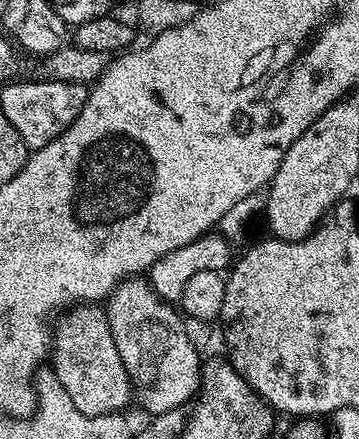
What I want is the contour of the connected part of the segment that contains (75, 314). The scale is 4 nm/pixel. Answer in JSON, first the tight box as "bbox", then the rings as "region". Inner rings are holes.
{"bbox":[50,303,133,416],"region":[[[80,303],[64,310],[53,327],[53,350],[50,362],[55,362],[53,376],[72,398],[73,405],[89,416],[123,413],[133,403],[131,382],[121,365],[121,353],[113,342],[106,310],[94,303]]]}

